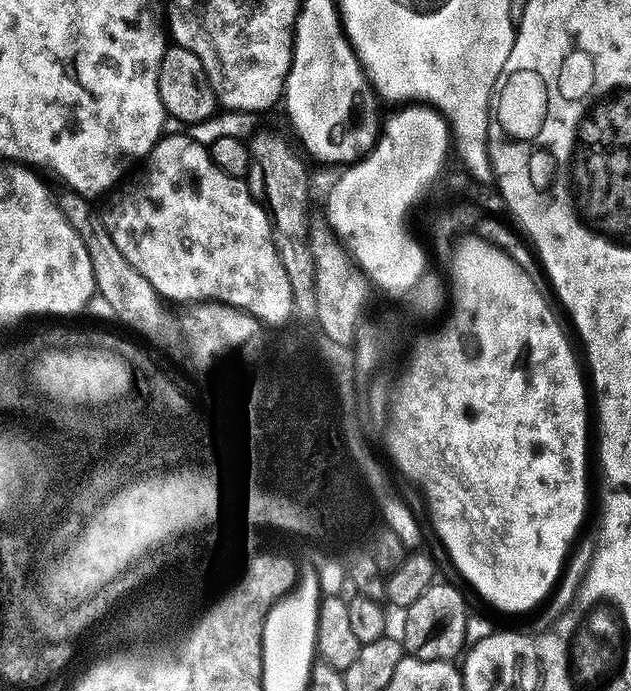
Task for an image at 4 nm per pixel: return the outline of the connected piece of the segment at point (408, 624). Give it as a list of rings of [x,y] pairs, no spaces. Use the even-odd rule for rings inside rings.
[[[434,582],[403,613],[404,636],[402,643],[404,651],[409,656],[416,656],[419,660],[446,660],[455,661],[465,651],[466,622],[470,609],[464,605],[464,596],[452,584]],[[461,651],[461,652],[460,652]],[[460,652],[460,653],[459,653]]]

